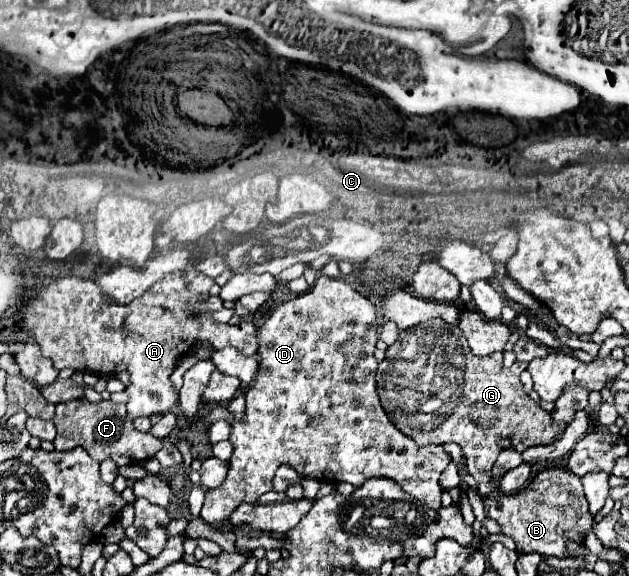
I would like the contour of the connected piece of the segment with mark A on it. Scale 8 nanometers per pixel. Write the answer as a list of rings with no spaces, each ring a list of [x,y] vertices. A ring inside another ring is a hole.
[[[195,266],[167,274],[151,286],[141,298],[131,304],[115,304],[97,288],[93,280],[65,276],[43,286],[25,306],[25,324],[35,336],[45,358],[53,360],[55,368],[87,370],[97,374],[129,372],[131,384],[127,386],[127,416],[153,416],[169,412],[179,396],[171,388],[171,372],[175,358],[187,354],[199,340],[213,342],[213,348],[233,346],[245,356],[257,356],[257,328],[253,322],[239,326],[217,324],[209,314],[193,316],[187,306],[203,302],[213,278],[203,276]]]

